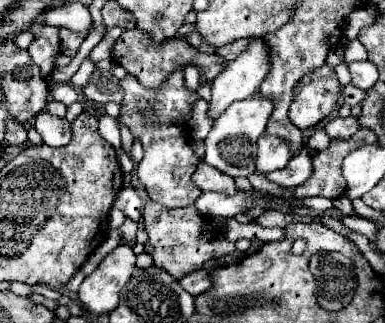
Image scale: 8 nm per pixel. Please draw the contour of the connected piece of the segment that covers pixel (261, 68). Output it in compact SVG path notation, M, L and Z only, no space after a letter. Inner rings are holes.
M252 38L250 48L242 52L230 68L220 72L212 82L212 102L210 116L220 116L232 102L244 100L250 94L256 94L264 76L270 70L270 48L266 48L262 38Z

